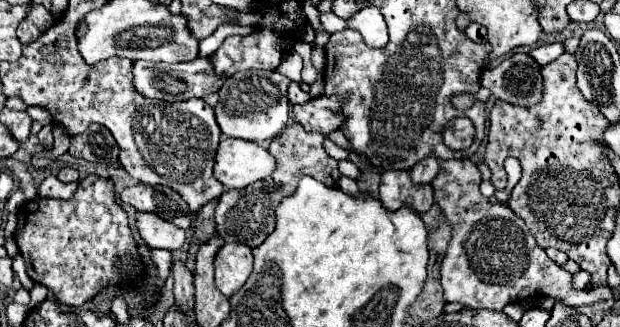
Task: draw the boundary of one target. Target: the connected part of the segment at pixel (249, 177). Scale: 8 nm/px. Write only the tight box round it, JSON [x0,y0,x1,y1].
[213,137,275,189]

